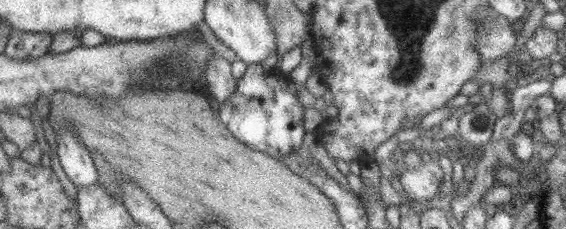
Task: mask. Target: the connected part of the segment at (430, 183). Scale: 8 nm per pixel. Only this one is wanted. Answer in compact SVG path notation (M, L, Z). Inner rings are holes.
M408 150L402 156L405 171L398 177L402 189L417 203L425 203L437 195L442 172L436 158L425 157L417 150Z

